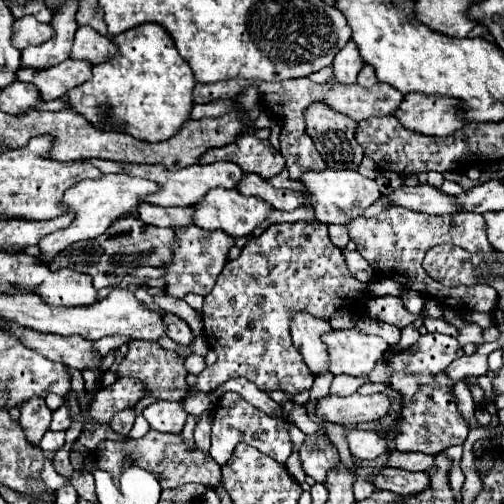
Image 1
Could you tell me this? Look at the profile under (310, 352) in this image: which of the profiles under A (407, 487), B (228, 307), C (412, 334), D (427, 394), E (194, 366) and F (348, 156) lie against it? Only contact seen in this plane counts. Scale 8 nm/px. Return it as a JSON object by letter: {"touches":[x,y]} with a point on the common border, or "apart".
{"A":"apart","B":{"touches":[292,340]},"C":"apart","D":"apart","E":"apart","F":"apart"}

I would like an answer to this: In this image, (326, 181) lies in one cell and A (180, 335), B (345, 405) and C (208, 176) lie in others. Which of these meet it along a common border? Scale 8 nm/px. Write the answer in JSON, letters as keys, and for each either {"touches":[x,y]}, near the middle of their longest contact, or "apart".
{"A":"apart","B":"apart","C":"apart"}

